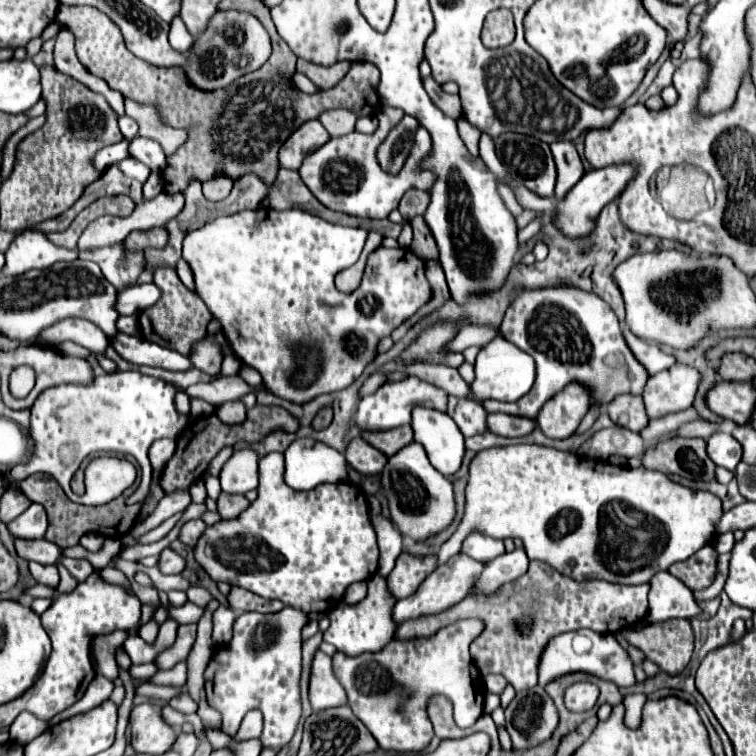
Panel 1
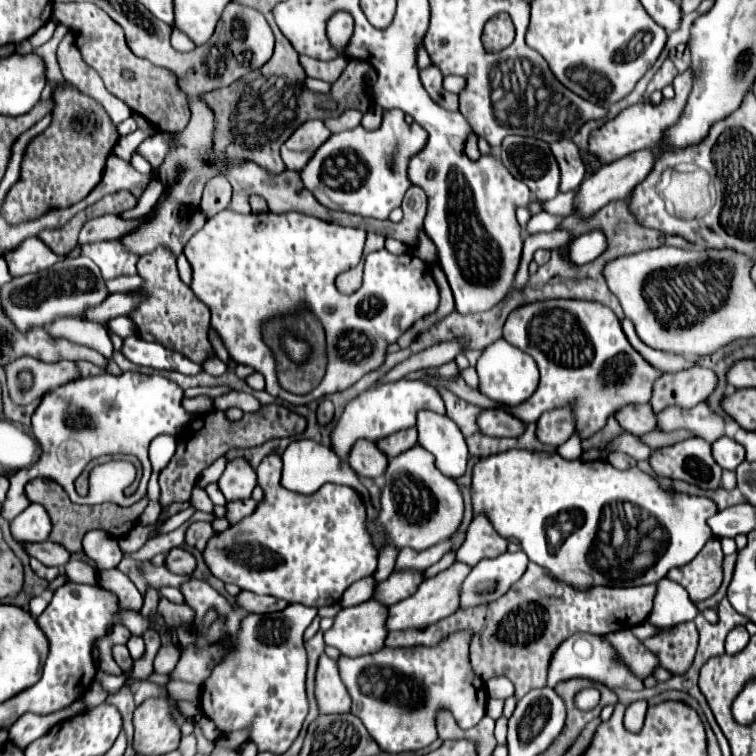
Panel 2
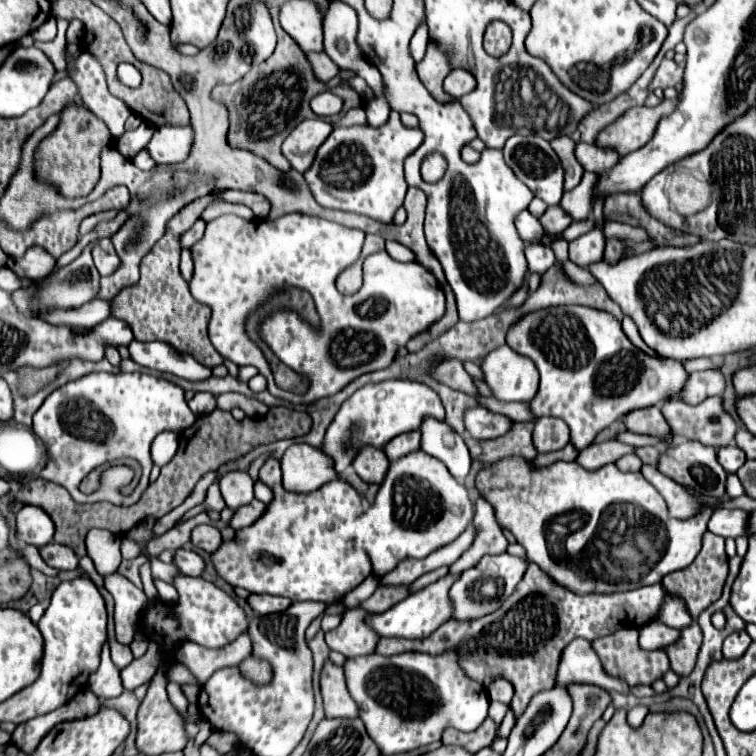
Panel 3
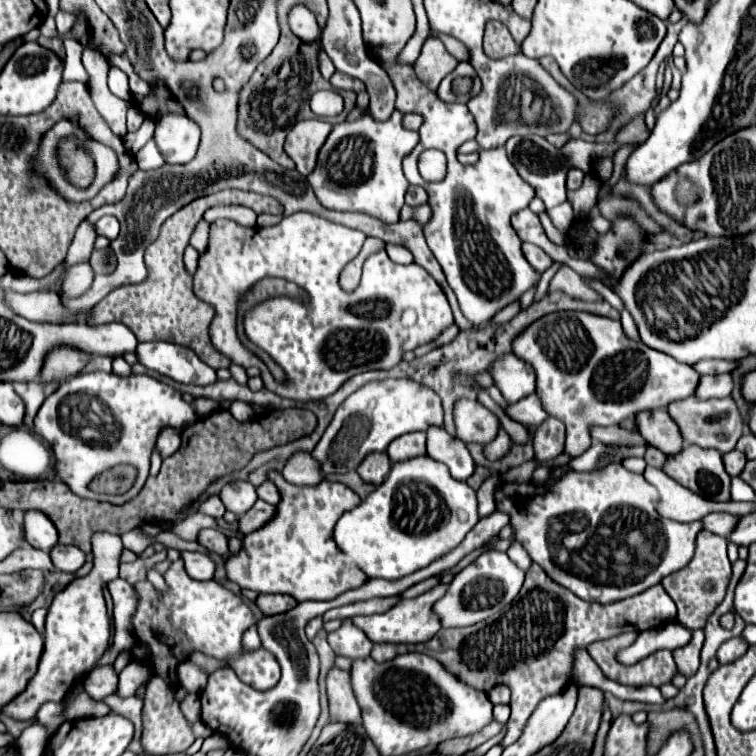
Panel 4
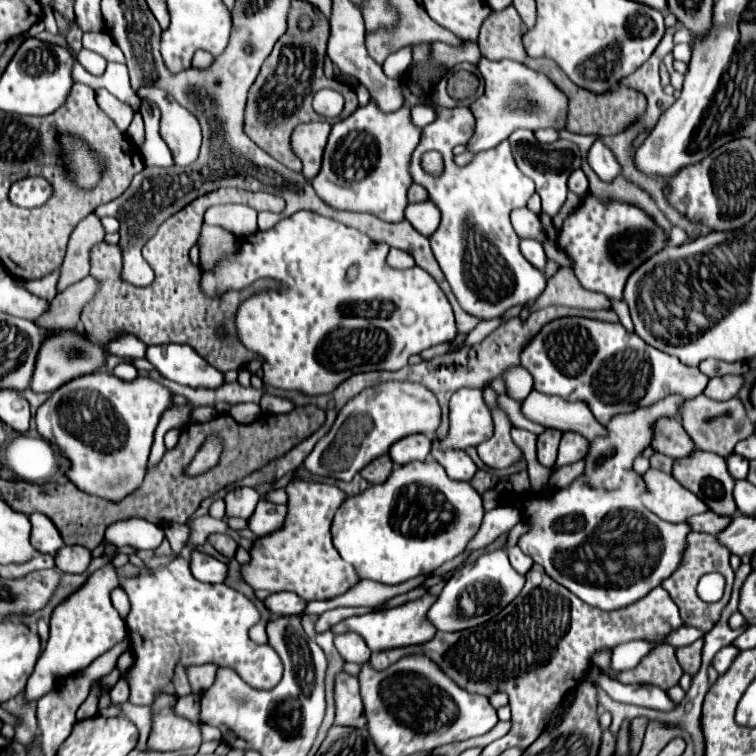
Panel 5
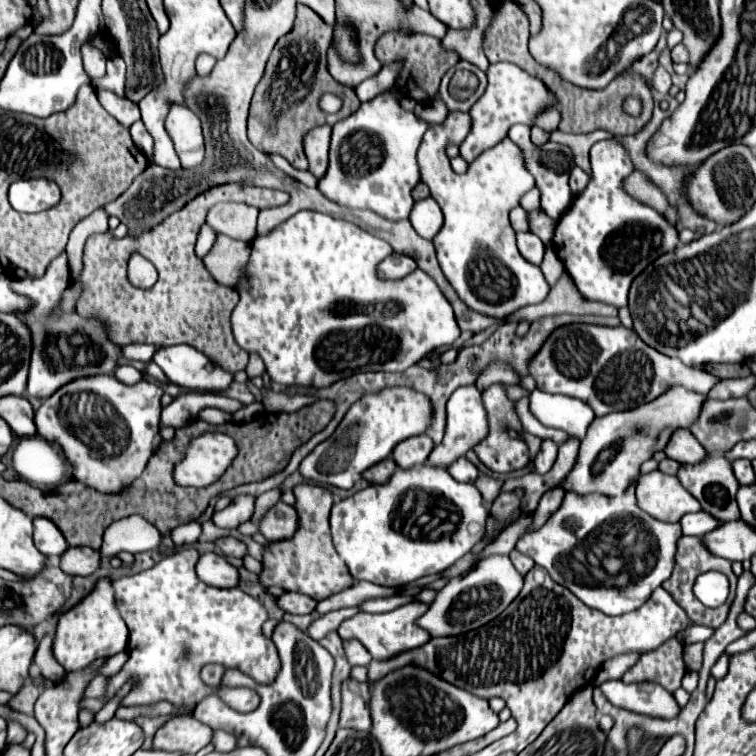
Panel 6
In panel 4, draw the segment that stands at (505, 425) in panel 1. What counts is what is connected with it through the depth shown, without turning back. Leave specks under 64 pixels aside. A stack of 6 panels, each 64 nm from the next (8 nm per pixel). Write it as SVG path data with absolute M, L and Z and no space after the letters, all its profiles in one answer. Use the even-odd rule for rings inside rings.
M460 398L454 408L456 420L456 438L462 442L478 442L488 444L496 438L498 430L502 428L498 416L482 406L478 400Z

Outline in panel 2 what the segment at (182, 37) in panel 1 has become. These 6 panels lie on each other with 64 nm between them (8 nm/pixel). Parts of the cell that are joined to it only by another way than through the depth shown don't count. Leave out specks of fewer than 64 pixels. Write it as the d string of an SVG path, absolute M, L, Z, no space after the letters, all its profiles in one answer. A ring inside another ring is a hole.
M176 26L172 28L172 38L170 40L172 40L172 48L178 50L178 52L190 52L190 50L196 48L194 42L182 30L178 30Z

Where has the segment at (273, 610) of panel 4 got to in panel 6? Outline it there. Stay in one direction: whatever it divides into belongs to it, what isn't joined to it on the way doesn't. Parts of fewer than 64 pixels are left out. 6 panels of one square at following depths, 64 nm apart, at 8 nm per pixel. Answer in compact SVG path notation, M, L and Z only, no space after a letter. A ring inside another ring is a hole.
M284 592L276 598L276 604L280 610L288 614L310 614L316 606L316 602L310 596L298 594L298 592Z

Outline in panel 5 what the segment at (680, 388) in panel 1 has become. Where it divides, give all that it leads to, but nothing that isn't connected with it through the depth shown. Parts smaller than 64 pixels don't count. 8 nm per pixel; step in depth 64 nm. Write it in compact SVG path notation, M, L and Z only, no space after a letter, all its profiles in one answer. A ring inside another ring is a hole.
M716 376L708 380L708 386L704 388L704 396L712 400L730 400L738 394L742 386L740 376Z

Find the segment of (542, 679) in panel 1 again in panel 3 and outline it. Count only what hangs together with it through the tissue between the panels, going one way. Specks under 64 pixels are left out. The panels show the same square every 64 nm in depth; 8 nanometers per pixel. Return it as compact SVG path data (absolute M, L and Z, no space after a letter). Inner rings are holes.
M574 638L562 652L558 672L556 672L556 686L566 684L596 684L608 692L632 692L636 696L652 696L654 690L650 686L628 686L618 676L610 676L604 672L600 656L594 652L592 642L586 638Z

